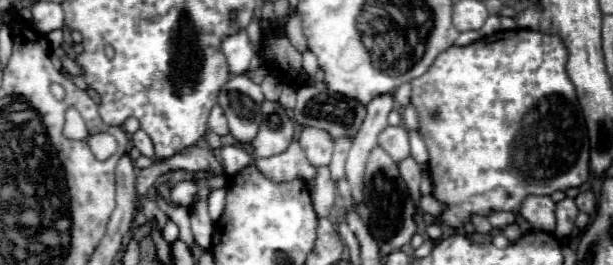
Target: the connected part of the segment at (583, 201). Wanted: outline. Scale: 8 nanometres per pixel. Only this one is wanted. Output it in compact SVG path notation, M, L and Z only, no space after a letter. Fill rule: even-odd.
M581 192L577 198L575 198L575 204L581 212L585 214L593 214L595 208L597 208L597 200L595 200L595 194L593 192Z

